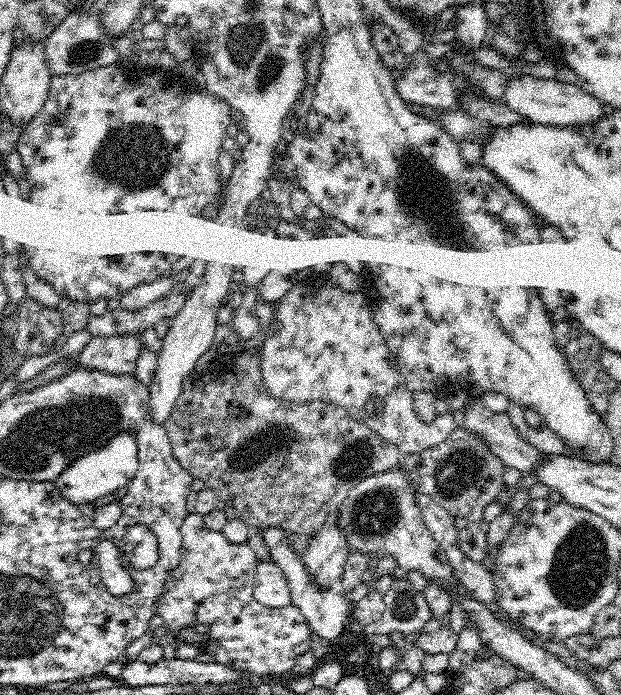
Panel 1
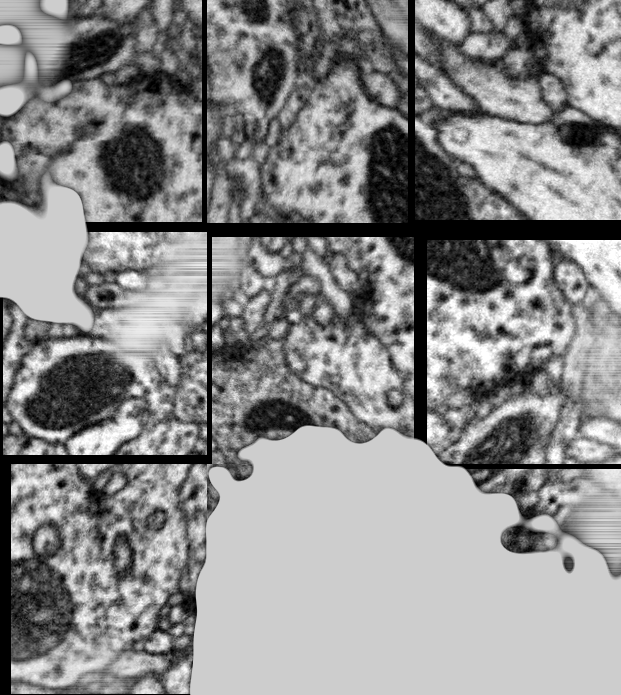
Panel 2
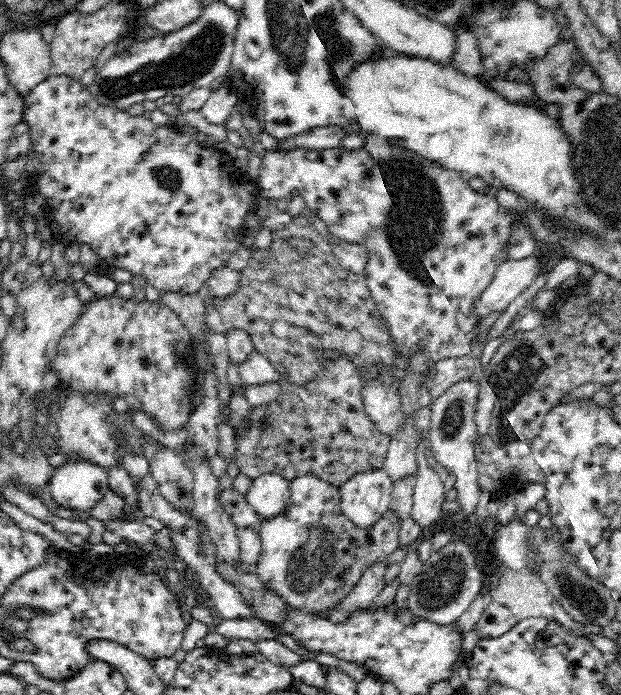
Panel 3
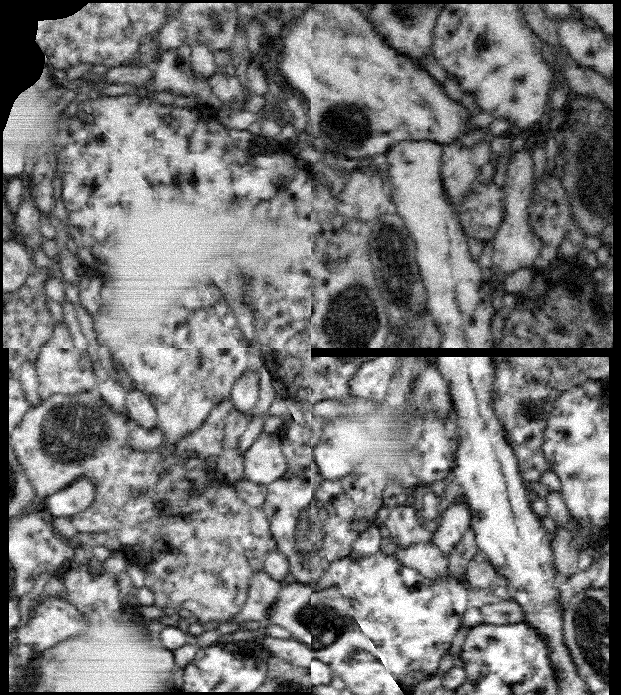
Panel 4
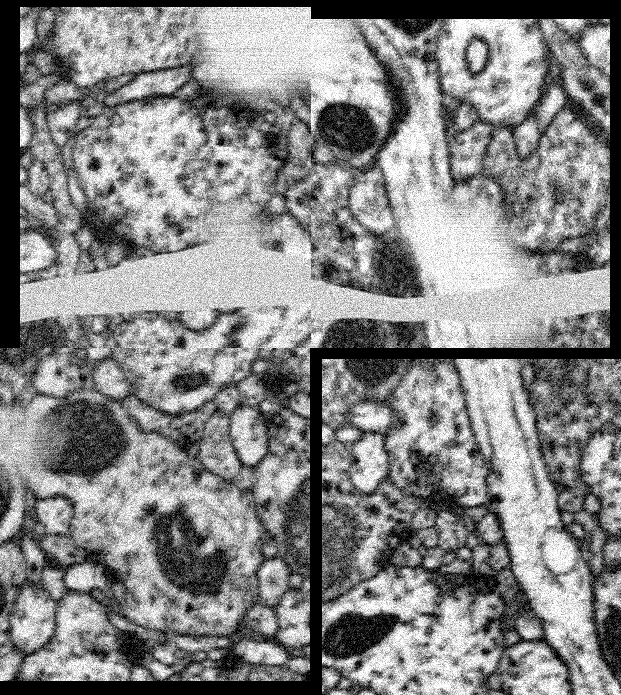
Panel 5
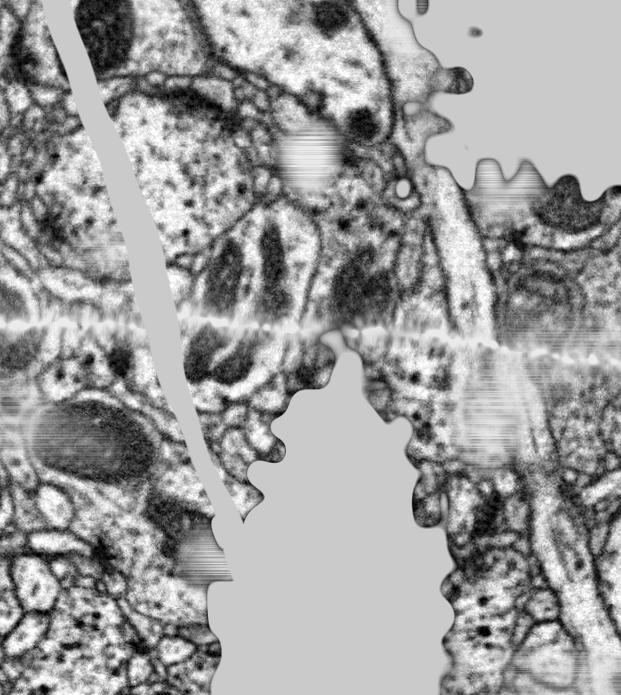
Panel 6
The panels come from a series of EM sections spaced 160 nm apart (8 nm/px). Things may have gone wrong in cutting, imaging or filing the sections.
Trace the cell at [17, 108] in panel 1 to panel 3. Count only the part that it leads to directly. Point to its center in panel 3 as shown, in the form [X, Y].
[28, 61]

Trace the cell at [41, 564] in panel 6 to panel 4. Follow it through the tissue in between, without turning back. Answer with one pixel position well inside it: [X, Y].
[54, 621]

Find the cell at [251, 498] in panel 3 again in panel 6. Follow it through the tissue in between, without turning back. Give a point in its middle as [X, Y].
[260, 430]

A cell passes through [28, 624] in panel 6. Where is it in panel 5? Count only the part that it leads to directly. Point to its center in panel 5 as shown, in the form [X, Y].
[6, 665]

